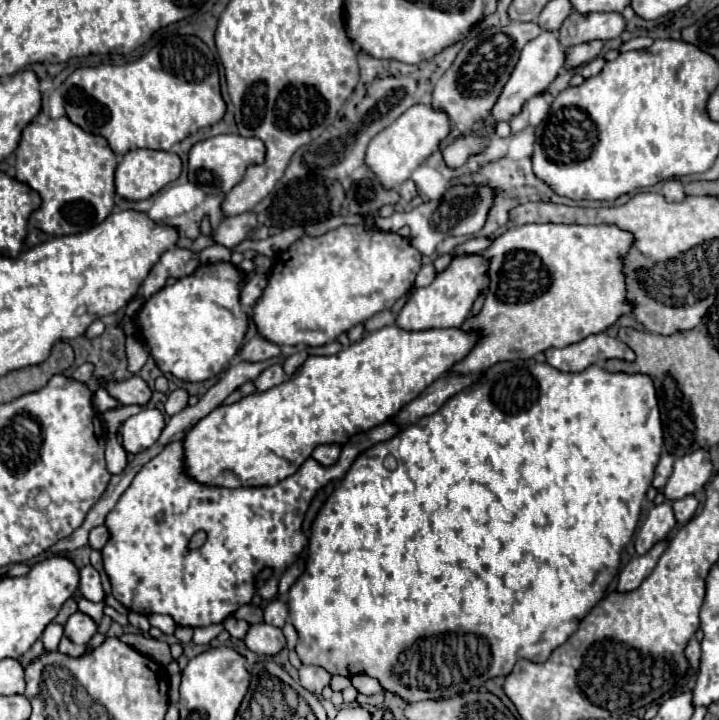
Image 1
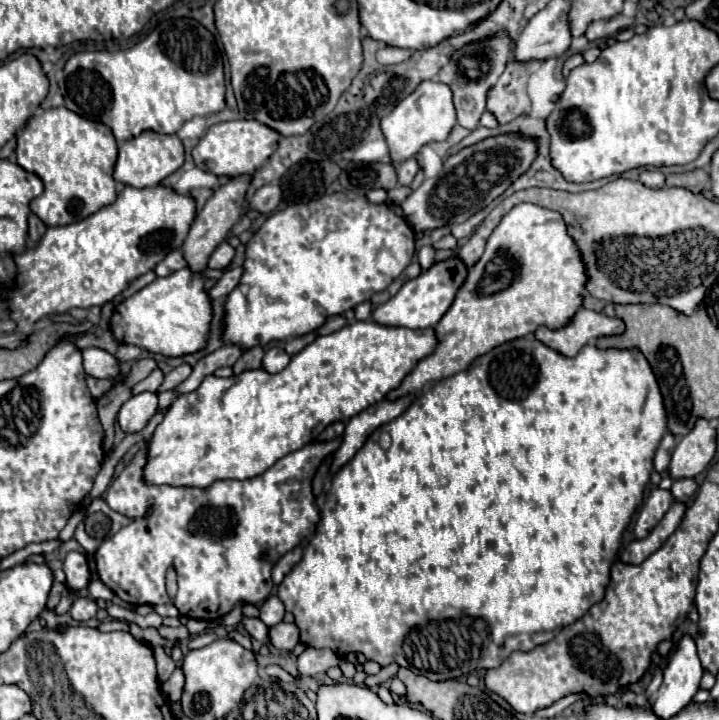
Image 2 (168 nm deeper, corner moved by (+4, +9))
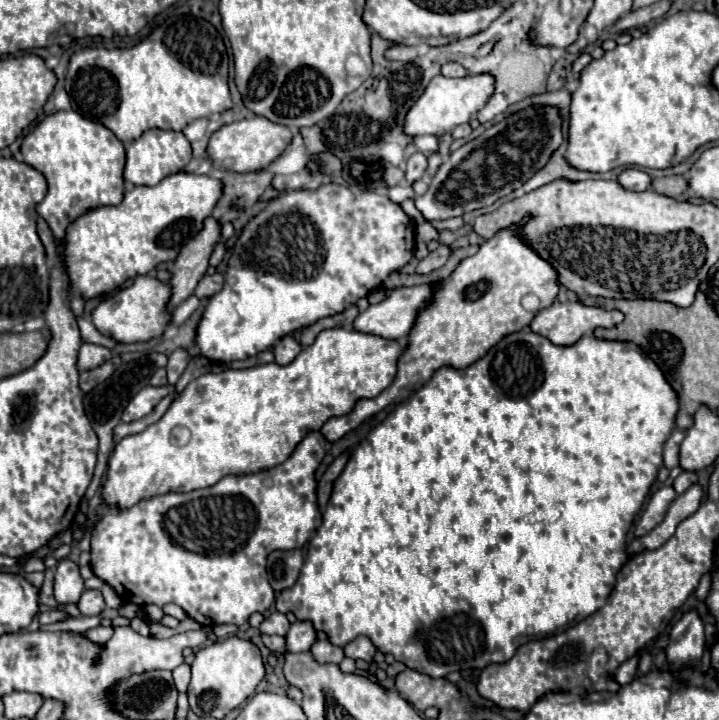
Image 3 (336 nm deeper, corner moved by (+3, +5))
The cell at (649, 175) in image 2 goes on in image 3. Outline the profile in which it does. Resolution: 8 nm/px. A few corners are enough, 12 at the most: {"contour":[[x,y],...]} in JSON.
{"contour":[[636,168],[618,176],[626,190],[644,192],[652,188],[652,178]]}

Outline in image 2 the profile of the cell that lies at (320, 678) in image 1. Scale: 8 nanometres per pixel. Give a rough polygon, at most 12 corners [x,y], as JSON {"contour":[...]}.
{"contour":[[307,648],[299,674],[315,676],[337,666],[341,658],[331,648]]}

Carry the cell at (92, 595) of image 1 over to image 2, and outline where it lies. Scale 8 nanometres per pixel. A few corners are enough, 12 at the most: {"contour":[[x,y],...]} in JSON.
{"contour":[[79,552],[63,562],[69,588],[89,586],[87,560]]}

